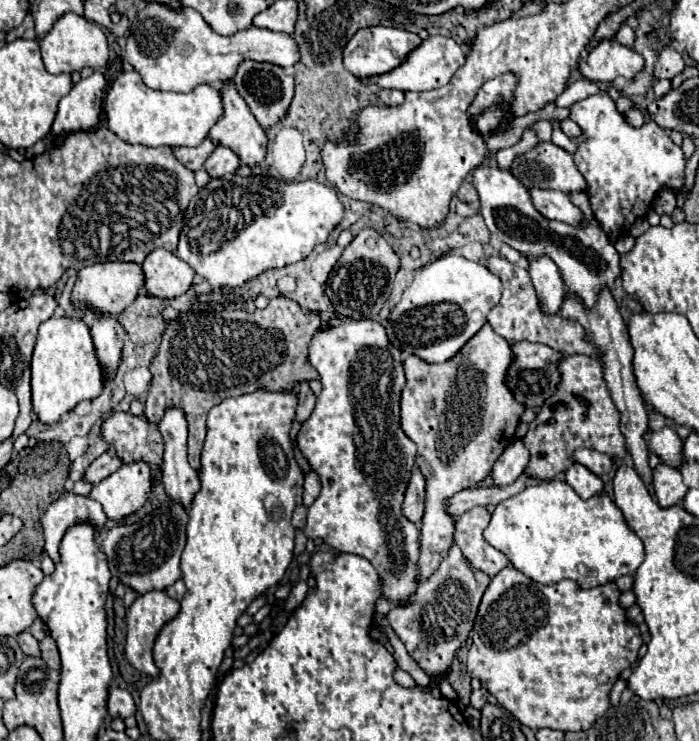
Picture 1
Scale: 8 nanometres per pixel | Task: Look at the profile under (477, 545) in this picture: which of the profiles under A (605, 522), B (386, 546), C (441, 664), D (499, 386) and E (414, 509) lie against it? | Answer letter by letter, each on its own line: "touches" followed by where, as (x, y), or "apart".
A: touches (491, 544)
B: apart
C: touches (470, 562)
D: touches (454, 532)
E: apart

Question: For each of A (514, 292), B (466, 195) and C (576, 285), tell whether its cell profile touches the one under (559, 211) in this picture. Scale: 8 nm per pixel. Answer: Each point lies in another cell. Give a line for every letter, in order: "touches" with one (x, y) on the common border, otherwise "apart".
A: apart
B: apart
C: touches (546, 216)

